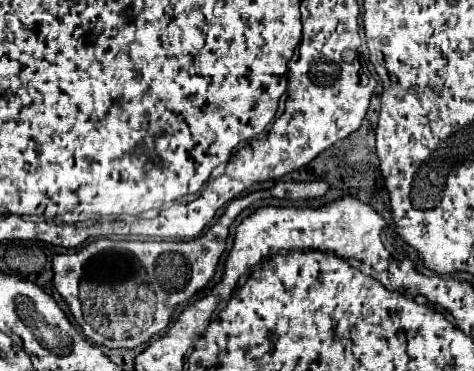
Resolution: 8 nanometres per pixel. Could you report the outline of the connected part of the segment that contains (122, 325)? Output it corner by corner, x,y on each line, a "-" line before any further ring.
278,181
270,189
230,201
222,217
204,235
190,241
128,241
100,237
78,251
62,253
52,259
54,287
68,303
76,323
90,341
114,349
132,349
160,333
170,323
176,305
206,287
226,249
228,229
240,211
266,197
298,201
320,197
326,191
326,181

